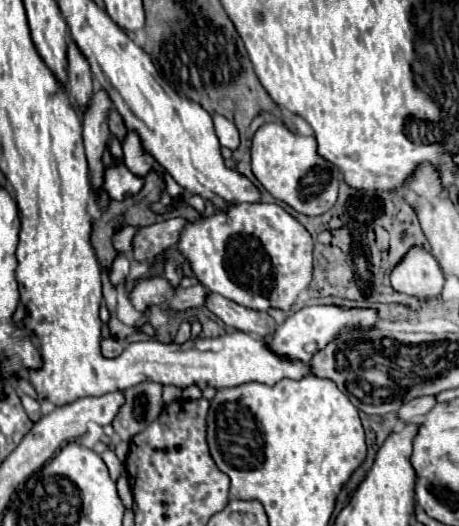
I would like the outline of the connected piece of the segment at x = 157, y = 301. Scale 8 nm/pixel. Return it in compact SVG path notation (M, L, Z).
M148 278L140 280L132 294L130 302L132 306L142 312L150 306L160 306L160 308L174 308L174 310L188 310L188 308L198 308L206 304L206 288L202 284L196 284L192 288L182 288L174 290L166 278Z

